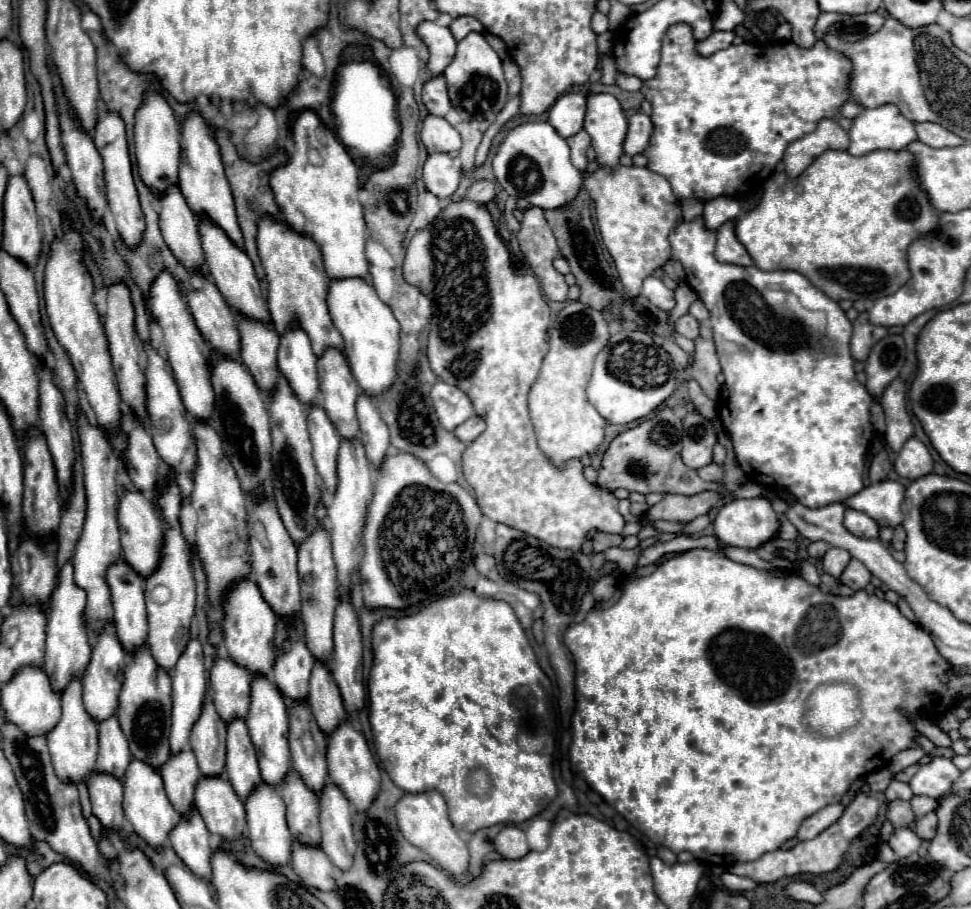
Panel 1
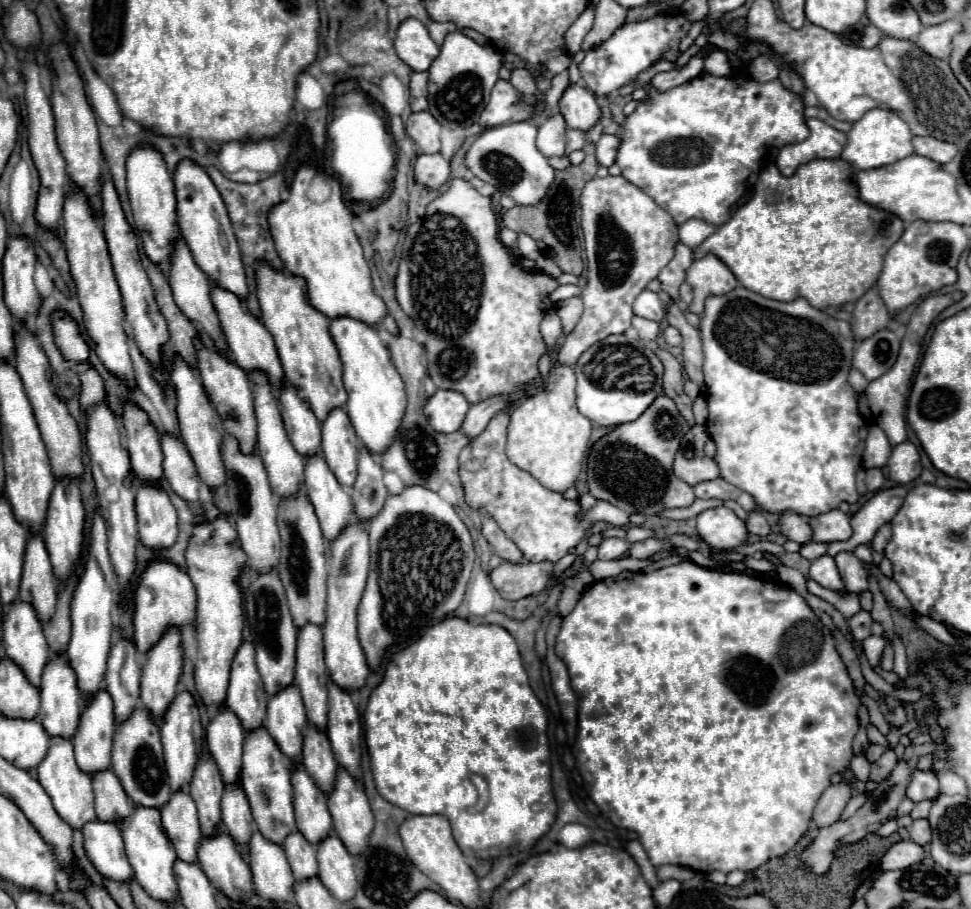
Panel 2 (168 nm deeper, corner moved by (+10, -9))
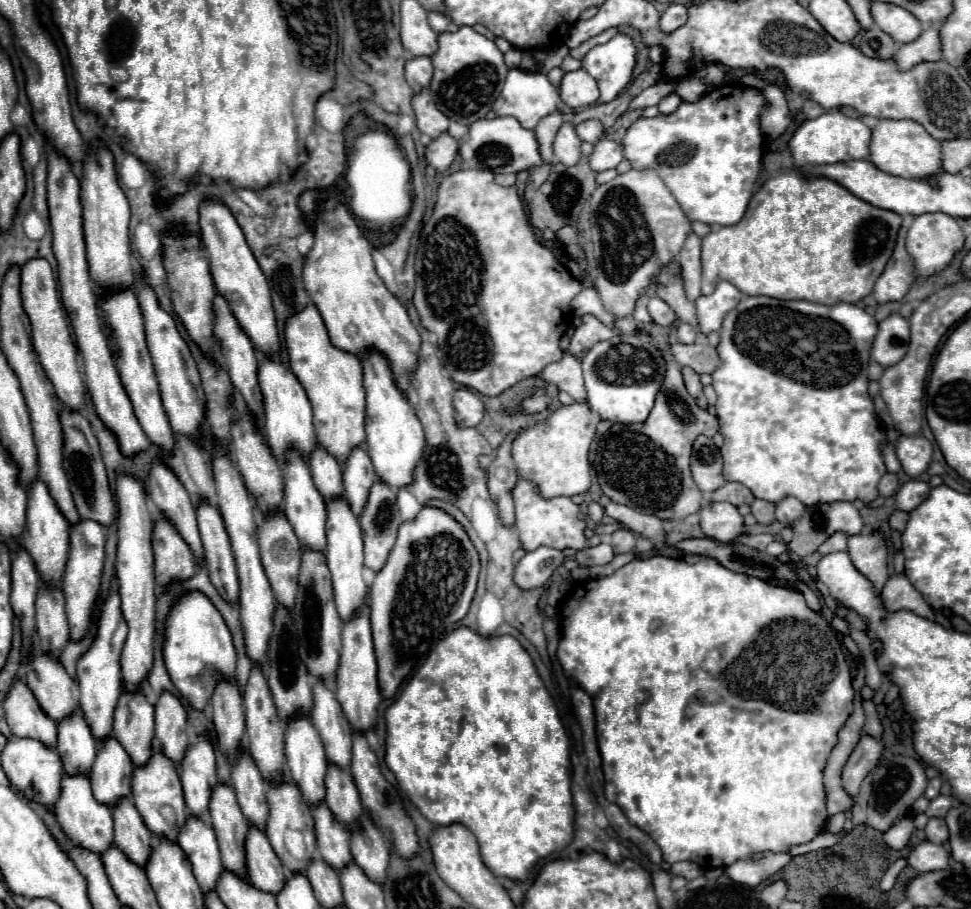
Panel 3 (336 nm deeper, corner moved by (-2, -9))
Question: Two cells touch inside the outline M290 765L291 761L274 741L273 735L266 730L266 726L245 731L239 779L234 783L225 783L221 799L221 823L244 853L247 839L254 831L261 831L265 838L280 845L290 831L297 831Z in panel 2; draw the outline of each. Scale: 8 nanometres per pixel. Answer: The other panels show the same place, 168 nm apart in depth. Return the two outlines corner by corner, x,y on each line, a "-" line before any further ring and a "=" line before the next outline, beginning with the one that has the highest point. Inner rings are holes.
266,726
245,731
243,738
243,756
239,782
245,791
252,810
257,829
265,838
282,844
290,831
297,831
293,810
293,789
290,780
288,757
269,734
=
239,780
225,783
221,799
221,823
236,839
238,847
246,853
247,839
257,831
252,810

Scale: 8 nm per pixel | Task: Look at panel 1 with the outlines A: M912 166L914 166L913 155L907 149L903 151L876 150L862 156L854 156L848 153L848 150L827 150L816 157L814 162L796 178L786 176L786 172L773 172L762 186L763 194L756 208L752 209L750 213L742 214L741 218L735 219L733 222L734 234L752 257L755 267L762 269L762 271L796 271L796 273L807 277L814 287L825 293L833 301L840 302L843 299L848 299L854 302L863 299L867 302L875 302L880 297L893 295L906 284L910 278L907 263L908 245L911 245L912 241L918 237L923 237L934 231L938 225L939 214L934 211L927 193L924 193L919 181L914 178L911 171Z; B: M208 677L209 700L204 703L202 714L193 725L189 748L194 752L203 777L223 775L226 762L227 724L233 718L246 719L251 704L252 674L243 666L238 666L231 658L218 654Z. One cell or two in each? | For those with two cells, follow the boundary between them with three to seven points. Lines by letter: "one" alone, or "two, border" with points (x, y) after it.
A: one
B: two, border (210, 700), (215, 711), (227, 723)

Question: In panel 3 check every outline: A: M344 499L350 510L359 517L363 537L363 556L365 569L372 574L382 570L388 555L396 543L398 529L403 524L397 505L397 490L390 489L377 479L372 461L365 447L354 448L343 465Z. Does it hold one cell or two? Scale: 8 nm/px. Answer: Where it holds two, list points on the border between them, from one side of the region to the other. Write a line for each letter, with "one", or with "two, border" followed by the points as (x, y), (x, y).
A: two, border (377, 479), (369, 488), (365, 505), (359, 516)

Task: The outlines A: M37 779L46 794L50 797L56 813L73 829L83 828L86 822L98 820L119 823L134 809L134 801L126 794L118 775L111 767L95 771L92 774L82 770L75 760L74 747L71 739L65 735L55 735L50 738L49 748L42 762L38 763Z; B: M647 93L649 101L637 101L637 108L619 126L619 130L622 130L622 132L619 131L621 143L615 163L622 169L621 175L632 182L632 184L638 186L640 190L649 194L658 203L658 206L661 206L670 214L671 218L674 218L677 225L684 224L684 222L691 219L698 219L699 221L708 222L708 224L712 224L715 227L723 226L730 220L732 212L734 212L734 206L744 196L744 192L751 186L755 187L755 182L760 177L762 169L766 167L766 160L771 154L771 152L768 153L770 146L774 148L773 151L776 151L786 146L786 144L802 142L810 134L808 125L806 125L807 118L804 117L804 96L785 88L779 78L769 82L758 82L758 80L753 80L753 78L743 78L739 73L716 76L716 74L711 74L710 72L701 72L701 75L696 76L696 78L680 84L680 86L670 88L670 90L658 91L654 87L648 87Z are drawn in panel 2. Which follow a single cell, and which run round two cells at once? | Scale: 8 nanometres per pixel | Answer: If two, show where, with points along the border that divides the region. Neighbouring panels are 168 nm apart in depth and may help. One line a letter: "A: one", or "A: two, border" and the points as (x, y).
A: two, border (91, 774), (94, 813), (97, 816)
B: one

